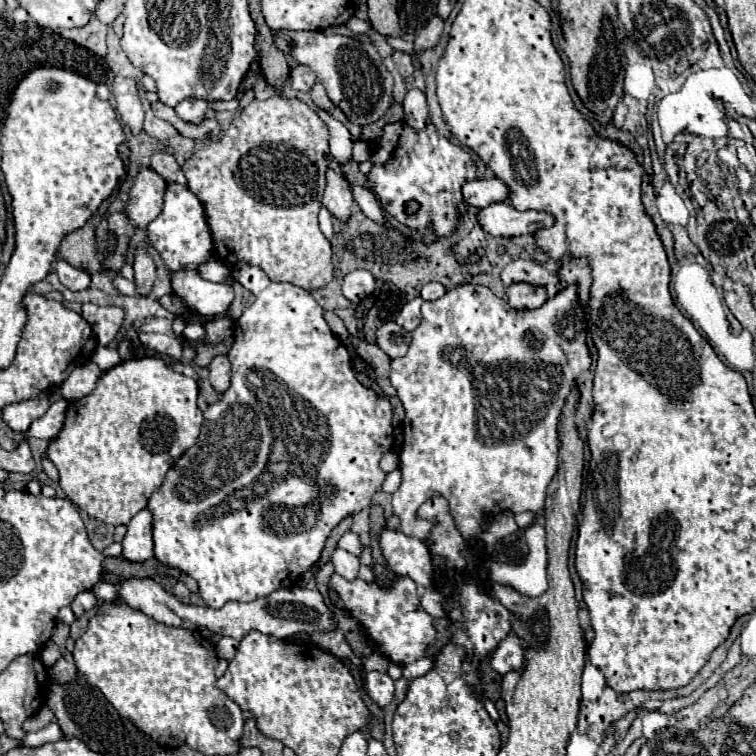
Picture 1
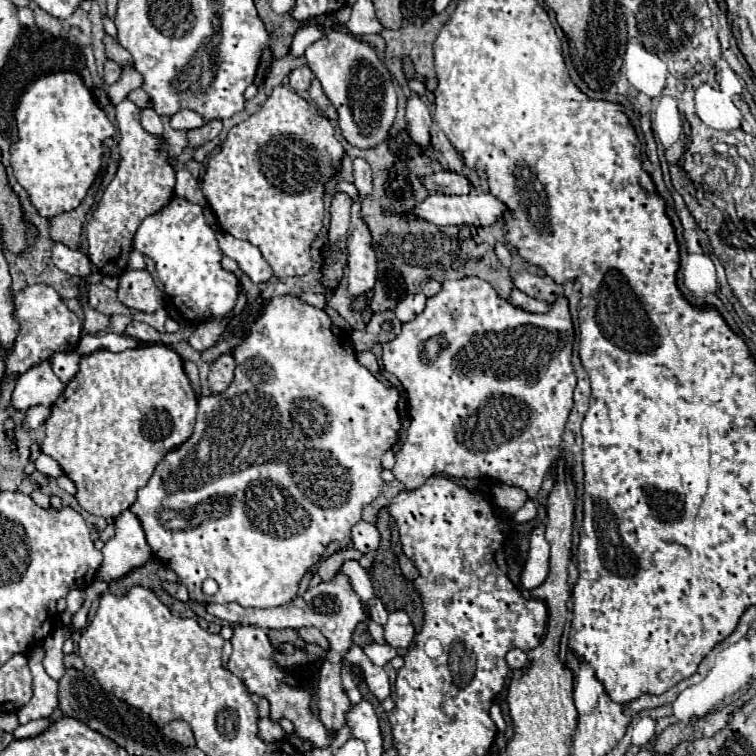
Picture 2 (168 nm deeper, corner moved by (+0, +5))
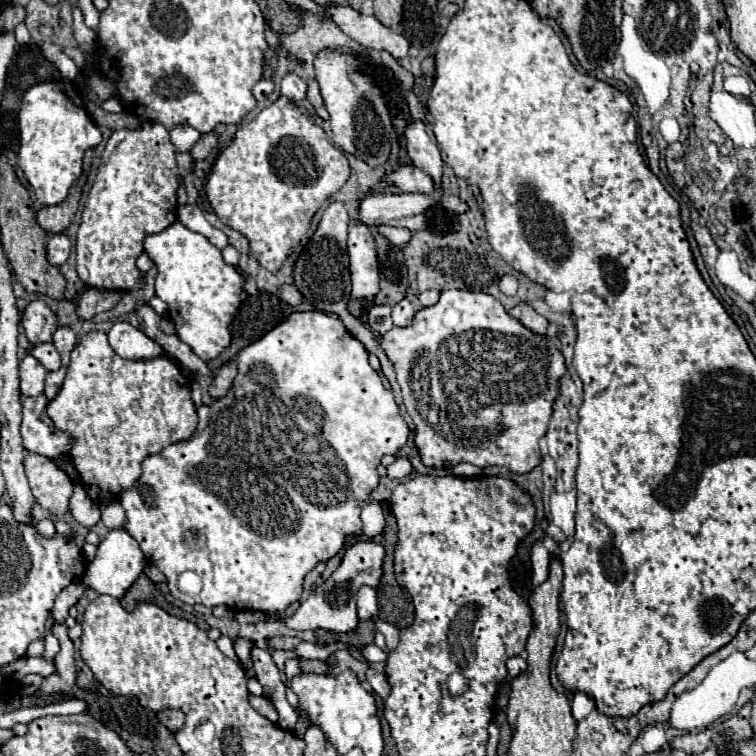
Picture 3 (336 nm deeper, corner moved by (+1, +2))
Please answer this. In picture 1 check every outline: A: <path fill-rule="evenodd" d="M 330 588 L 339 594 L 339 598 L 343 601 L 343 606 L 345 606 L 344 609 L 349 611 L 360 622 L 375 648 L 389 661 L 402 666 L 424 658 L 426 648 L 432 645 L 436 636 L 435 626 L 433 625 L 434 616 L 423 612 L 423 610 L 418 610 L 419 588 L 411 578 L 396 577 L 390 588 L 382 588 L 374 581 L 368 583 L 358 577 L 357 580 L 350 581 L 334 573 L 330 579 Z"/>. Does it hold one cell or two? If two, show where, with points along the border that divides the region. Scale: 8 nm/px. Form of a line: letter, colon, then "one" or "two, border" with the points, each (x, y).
A: one

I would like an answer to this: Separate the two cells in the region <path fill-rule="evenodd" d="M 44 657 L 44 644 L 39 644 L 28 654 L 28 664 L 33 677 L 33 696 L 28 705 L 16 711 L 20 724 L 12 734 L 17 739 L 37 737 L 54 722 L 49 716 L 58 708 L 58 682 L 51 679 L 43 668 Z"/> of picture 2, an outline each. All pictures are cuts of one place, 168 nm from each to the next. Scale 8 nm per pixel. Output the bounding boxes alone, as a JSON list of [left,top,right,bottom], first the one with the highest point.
[[16,644,58,724],[12,718,53,739]]

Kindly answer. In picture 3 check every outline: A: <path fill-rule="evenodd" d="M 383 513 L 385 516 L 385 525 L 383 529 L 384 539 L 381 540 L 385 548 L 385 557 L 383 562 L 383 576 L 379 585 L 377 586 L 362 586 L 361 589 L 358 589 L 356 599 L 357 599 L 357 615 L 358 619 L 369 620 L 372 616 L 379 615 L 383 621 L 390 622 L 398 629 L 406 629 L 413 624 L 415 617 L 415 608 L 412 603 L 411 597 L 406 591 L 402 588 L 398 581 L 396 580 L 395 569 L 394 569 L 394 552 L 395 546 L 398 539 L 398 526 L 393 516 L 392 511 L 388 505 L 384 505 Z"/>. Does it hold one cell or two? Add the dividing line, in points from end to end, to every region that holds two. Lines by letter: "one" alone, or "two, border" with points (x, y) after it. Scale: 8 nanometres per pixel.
A: two, border (376, 586), (377, 600), (379, 614)

